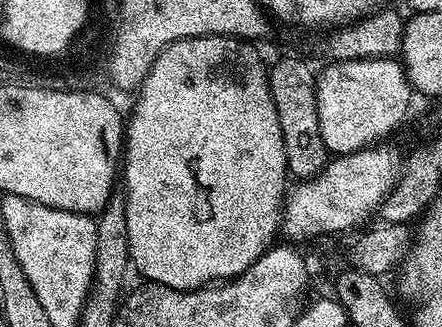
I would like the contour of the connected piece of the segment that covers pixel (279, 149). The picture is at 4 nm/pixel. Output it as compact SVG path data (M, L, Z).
M186 37L180 41L173 42L169 47L165 47L157 55L157 59L153 63L153 67L149 71L149 75L143 80L143 84L137 90L139 98L135 101L135 110L131 113L131 121L125 125L125 148L121 154L121 185L125 190L127 198L127 222L129 223L129 251L131 252L131 265L137 272L143 276L144 282L153 285L164 285L165 287L173 287L174 289L202 289L204 285L214 285L229 281L233 277L240 277L250 265L257 263L257 259L261 254L267 252L272 245L276 244L277 234L281 229L281 214L283 212L283 203L285 194L288 192L289 174L287 171L287 160L285 159L285 147L281 139L281 123L277 123L277 107L273 107L273 95L269 87L269 69L259 58L259 53L255 50L254 44L248 43L246 40L237 37Z

